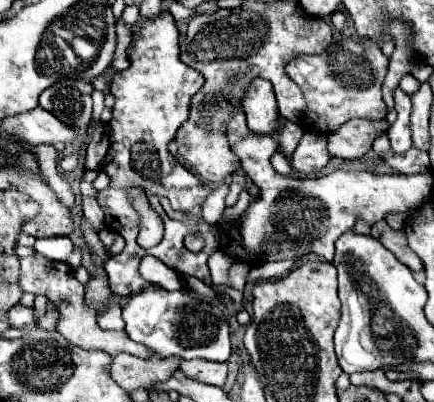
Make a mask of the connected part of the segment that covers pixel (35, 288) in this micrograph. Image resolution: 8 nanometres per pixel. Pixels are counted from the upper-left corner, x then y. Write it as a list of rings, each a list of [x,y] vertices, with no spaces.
[[[34,254],[28,257],[20,259],[20,278],[19,286],[24,292],[32,292],[32,294],[44,294],[46,298],[50,298],[52,302],[60,304],[60,322],[56,326],[56,330],[66,338],[70,340],[72,344],[80,346],[80,348],[96,348],[96,350],[104,350],[108,352],[110,356],[118,354],[118,352],[130,352],[138,358],[152,358],[154,352],[150,352],[150,348],[146,348],[144,344],[138,344],[138,342],[132,342],[128,340],[126,332],[120,330],[120,332],[110,332],[110,330],[102,330],[98,324],[96,324],[96,316],[94,316],[94,308],[90,308],[86,304],[86,292],[84,292],[84,284],[80,284],[76,278],[74,278],[74,272],[72,268],[66,264],[66,262],[56,262],[56,260],[50,260],[42,254]]]

